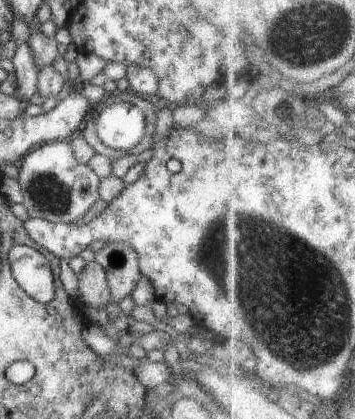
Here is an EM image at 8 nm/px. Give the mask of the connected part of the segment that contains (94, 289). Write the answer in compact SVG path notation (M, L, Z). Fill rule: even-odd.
M86 262L85 267L77 274L78 297L85 306L108 308L111 303L110 286L106 280L105 270L96 262Z

